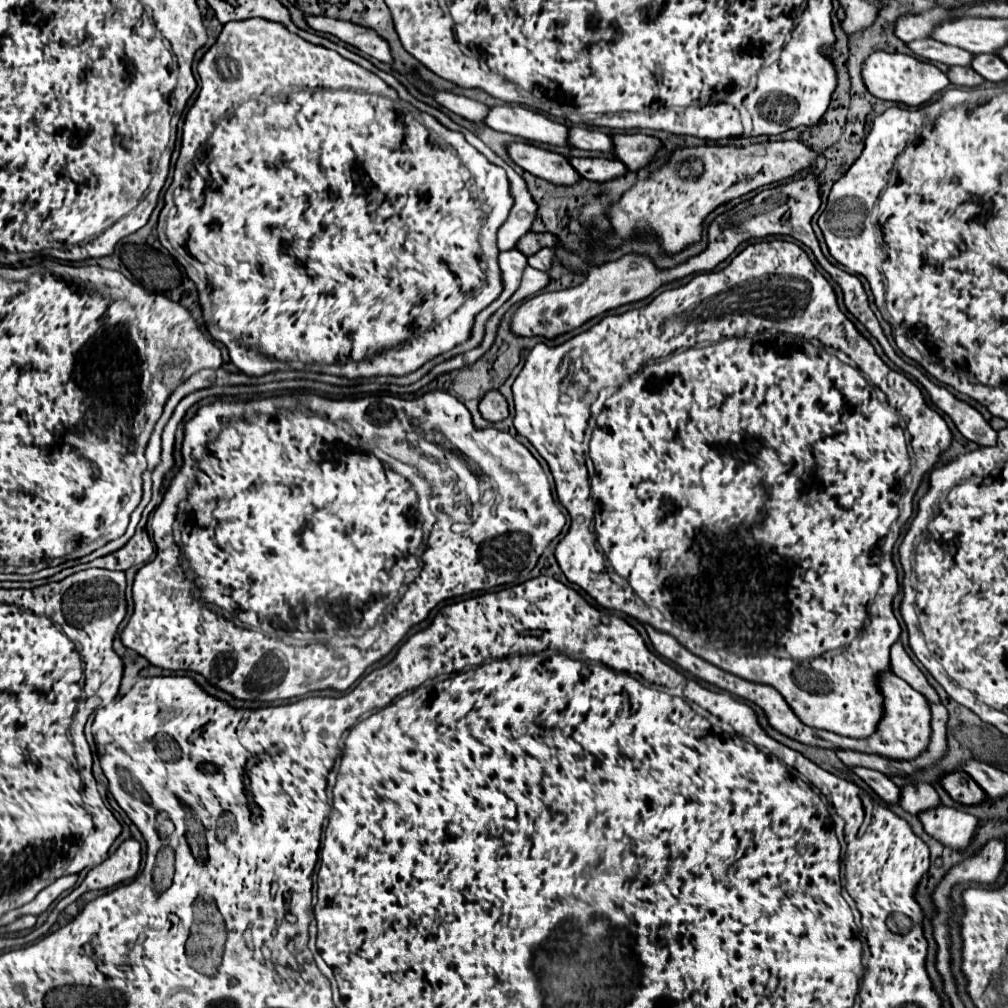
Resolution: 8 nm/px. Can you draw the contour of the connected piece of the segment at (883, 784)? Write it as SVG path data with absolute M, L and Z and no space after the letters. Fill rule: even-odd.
M849 766L851 772L855 772L881 800L897 804L899 802L899 788L881 772L869 770L869 768L861 768L861 766Z

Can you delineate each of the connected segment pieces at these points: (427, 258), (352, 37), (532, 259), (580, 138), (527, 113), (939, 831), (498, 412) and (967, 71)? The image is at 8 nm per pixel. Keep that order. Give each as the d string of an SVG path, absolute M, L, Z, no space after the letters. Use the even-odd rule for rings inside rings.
M241 20L225 24L215 46L209 48L197 70L201 76L201 90L185 118L173 183L165 193L165 205L158 219L158 225L166 224L167 219L169 241L160 241L169 248L169 252L176 248L189 252L189 256L193 256L195 260L201 260L201 266L197 268L207 280L200 278L197 271L193 275L189 273L193 267L188 263L183 263L185 274L197 286L203 318L207 322L207 330L211 330L209 334L229 348L231 360L241 372L249 376L263 376L267 372L277 372L285 368L309 368L345 378L403 376L415 372L427 360L469 340L473 318L495 298L499 298L503 290L501 270L497 266L499 250L495 246L495 232L505 222L513 206L509 180L503 168L487 162L487 158L479 154L463 138L463 134L445 128L433 116L415 110L411 104L402 101L397 92L375 74L367 72L365 68L339 56L333 50L305 42L297 34L285 30L281 24L269 20ZM209 284L213 290L211 294L215 314L209 308L209 304L212 305L209 291L205 290Z
M305 14L305 22L315 32L331 34L331 36L339 38L341 42L355 46L363 54L377 58L379 62L391 62L389 44L369 28L361 28L353 22L345 22L345 20L337 20L337 18L329 18L329 16L311 16L311 14Z
M543 248L543 250L539 250L537 254L529 256L529 264L531 264L531 267L544 272L548 272L550 270L552 262L553 250L549 250L549 248Z
M569 126L569 146L581 148L581 150L597 150L597 152L613 150L611 136L597 130L581 128L581 126Z
M493 106L483 122L493 130L507 132L523 140L567 146L567 126L523 106Z
M943 804L929 812L919 812L919 820L929 836L955 850L963 850L969 846L977 826L975 816Z
M499 390L487 392L479 404L479 410L481 410L483 418L489 422L501 422L509 416L509 404Z
M953 66L953 68L949 68L947 78L955 86L979 86L979 84L983 84L983 78L969 66Z

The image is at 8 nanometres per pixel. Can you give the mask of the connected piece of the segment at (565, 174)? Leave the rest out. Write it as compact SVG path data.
M509 142L507 154L523 170L553 184L571 186L579 180L579 174L573 170L573 166L565 156L545 150L541 146L533 146L527 142Z

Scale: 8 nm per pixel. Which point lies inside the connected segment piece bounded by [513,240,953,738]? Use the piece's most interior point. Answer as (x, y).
(686, 468)

